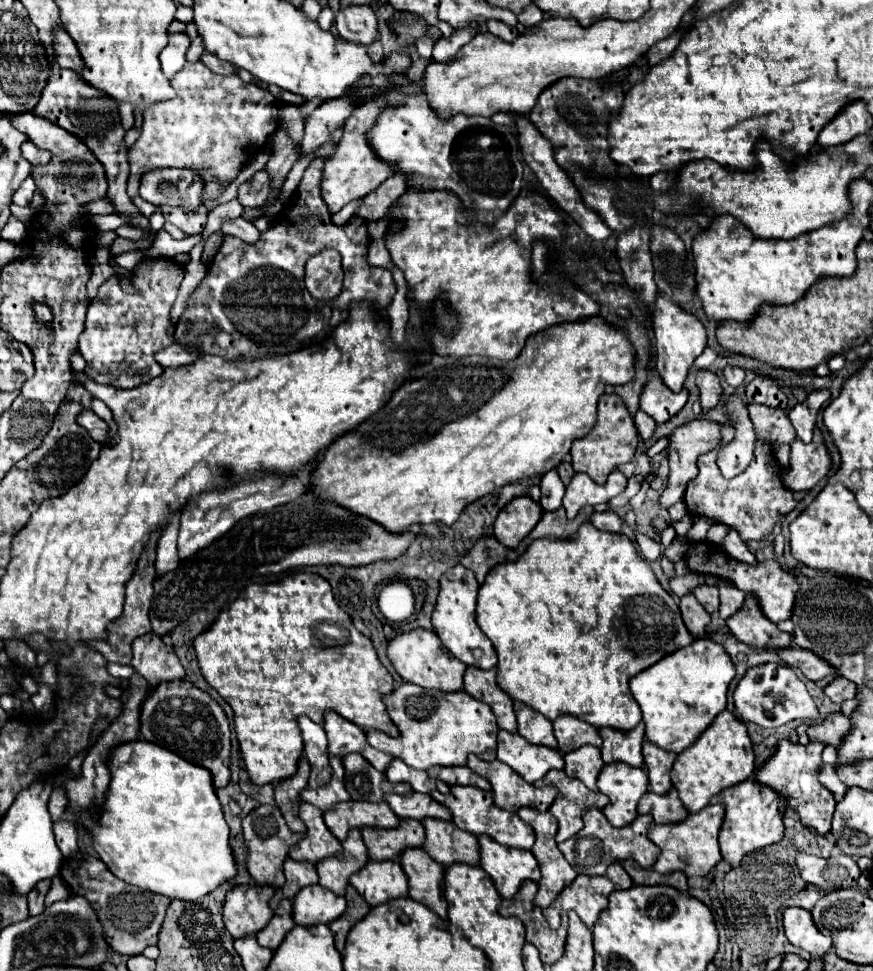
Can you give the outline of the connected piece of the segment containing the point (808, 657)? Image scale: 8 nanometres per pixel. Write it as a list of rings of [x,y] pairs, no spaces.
[[[784,648],[778,650],[778,656],[790,666],[800,670],[808,680],[820,680],[826,674],[836,674],[834,668],[830,668],[822,658],[818,658],[816,654],[808,652],[808,650],[800,650],[800,648]]]

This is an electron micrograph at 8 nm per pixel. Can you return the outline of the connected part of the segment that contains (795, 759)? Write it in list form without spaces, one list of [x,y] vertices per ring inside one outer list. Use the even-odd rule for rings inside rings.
[[[780,740],[774,756],[766,762],[766,766],[758,768],[754,778],[766,786],[772,786],[784,798],[782,810],[794,808],[800,814],[800,820],[804,826],[812,826],[816,828],[820,836],[826,836],[830,832],[830,822],[832,822],[836,802],[834,802],[832,792],[826,790],[818,782],[818,766],[822,764],[822,758],[820,758],[822,748],[824,744],[816,744],[816,742],[808,742],[806,746],[802,746],[802,744],[792,744],[790,740]]]

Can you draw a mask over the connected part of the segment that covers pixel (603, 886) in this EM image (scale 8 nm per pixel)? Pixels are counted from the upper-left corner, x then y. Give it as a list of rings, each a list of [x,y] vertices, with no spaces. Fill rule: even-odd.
[[[620,862],[610,864],[604,876],[584,876],[584,874],[580,874],[580,876],[576,876],[576,880],[574,880],[568,888],[564,888],[564,892],[560,892],[560,896],[544,910],[544,918],[548,920],[548,924],[550,924],[552,928],[558,928],[558,926],[560,926],[560,914],[574,910],[574,912],[582,918],[582,922],[584,922],[588,928],[592,928],[594,922],[598,920],[598,914],[608,906],[608,896],[610,896],[610,892],[614,892],[616,888],[630,888],[630,886],[632,886],[632,878],[628,876],[628,872],[622,868]]]

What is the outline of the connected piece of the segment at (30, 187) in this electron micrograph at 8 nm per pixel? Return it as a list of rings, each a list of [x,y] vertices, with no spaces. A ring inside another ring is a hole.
[[[28,176],[28,180],[24,180],[24,184],[18,188],[18,192],[14,194],[14,204],[18,204],[18,206],[28,206],[30,204],[30,200],[32,200],[32,194],[34,194],[34,190],[36,190],[36,186],[34,186],[34,180],[32,180],[32,176]]]

